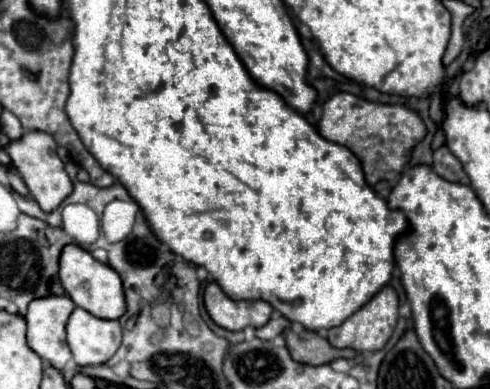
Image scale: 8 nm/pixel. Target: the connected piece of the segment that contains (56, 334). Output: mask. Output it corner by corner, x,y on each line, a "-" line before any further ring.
50,296
48,300
34,300
26,314
28,346
60,372
72,358
66,344
66,322
74,308
68,296

